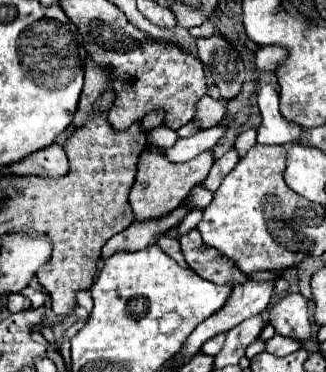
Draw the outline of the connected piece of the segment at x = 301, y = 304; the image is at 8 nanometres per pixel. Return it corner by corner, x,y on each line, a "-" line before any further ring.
286,293
270,307
270,323
276,327
276,333
290,335
294,339
310,337
310,319
308,319
308,299
302,293

